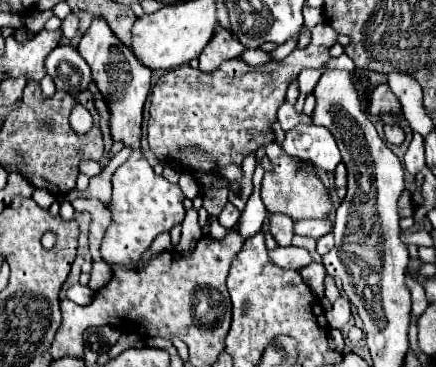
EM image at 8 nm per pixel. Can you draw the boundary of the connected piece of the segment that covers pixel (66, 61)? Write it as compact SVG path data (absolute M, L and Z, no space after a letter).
M58 45L55 51L49 53L45 67L47 75L55 81L57 89L79 93L91 83L91 69L79 55L77 47Z

